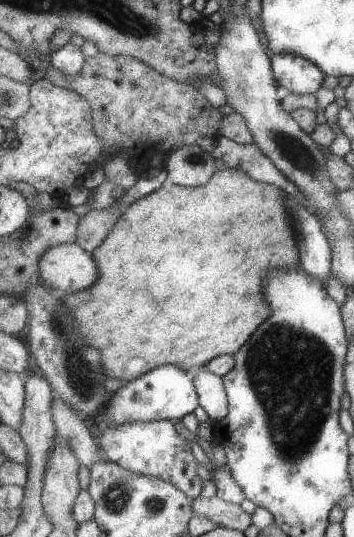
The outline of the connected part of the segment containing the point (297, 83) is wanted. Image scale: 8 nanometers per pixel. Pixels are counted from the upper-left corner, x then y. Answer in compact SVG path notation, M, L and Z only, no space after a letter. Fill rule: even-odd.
M284 52L273 55L272 68L277 83L284 93L314 94L320 90L326 76L325 72L308 58Z

